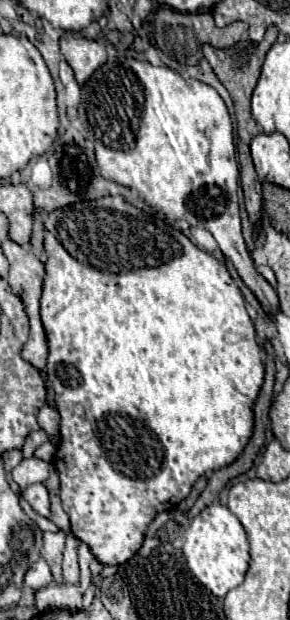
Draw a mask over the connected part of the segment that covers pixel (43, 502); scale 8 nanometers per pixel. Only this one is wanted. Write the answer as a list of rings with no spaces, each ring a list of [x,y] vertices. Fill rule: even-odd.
[[[35,483],[35,485],[29,485],[23,493],[23,497],[29,501],[29,505],[41,515],[41,517],[47,517],[51,519],[51,509],[49,509],[49,493],[47,493],[47,487],[43,483]]]

